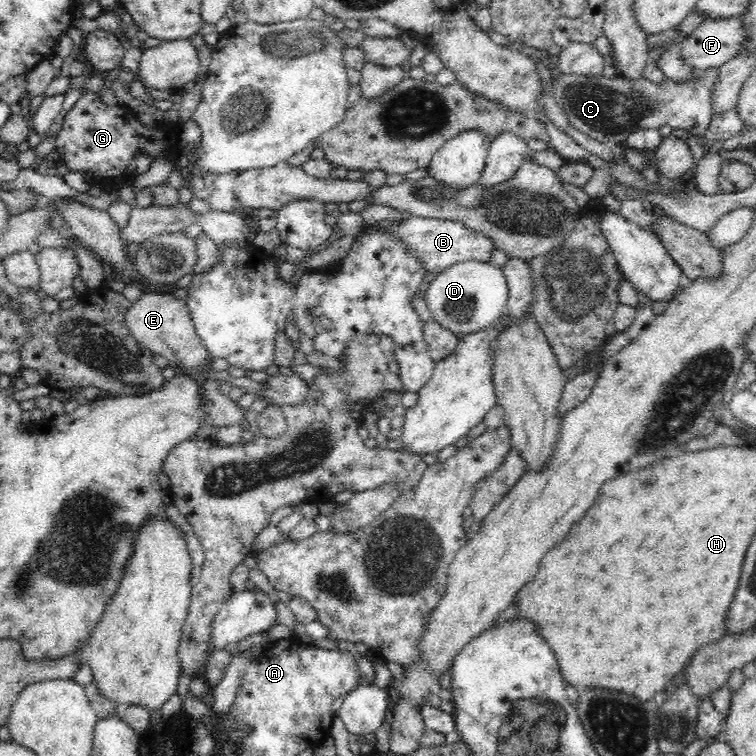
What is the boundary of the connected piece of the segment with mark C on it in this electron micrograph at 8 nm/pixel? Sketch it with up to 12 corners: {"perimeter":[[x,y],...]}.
{"perimeter":[[719,68],[666,78],[558,75],[570,125],[609,146],[638,130],[705,136]]}

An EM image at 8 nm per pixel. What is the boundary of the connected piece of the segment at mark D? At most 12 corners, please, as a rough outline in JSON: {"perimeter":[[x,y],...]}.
{"perimeter":[[466,261],[423,296],[433,322],[461,337],[507,306],[502,268]]}

